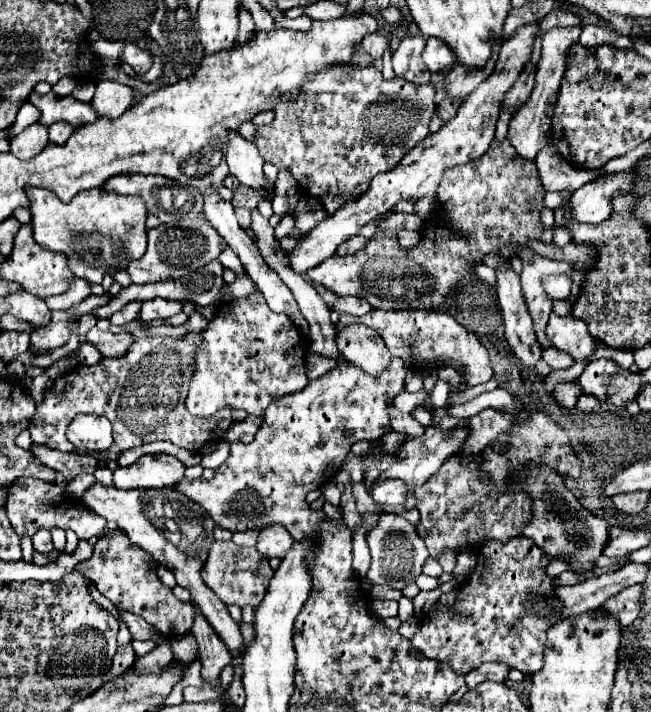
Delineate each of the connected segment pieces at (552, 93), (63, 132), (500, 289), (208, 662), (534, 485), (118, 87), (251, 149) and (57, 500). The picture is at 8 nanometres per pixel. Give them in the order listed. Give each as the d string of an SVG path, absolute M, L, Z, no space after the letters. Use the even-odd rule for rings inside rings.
M553 28L549 32L545 32L543 36L543 48L541 48L541 60L537 64L537 76L535 76L535 88L533 94L529 98L529 102L525 102L525 106L521 106L517 110L517 114L513 116L513 120L509 122L509 134L507 140L511 142L511 146L517 150L517 154L521 158L527 160L535 160L537 152L549 144L549 130L545 130L545 122L551 122L551 108L553 108L553 100L557 100L559 94L559 86L561 86L561 78L565 76L565 54L569 54L569 46L573 46L573 42L579 40L581 28Z
M57 122L57 124L49 126L49 140L55 144L63 144L73 134L73 130L75 128L69 126L69 122Z
M507 264L505 268L495 270L495 288L497 298L503 310L505 324L505 340L511 346L511 352L529 368L537 364L541 358L541 344L537 342L531 316L527 312L527 304L521 290L521 278Z
M193 606L193 608L195 608L195 622L191 626L191 634L195 636L197 646L199 646L199 662L203 666L201 678L203 678L203 682L217 686L219 672L223 670L223 666L227 666L233 660L233 656L223 646L221 638L209 626L209 622L205 622L205 618L201 618L197 606Z
M531 464L523 476L523 482L517 482L517 486L533 498L533 520L523 530L523 536L533 538L533 542L537 542L537 546L541 546L545 554L571 560L577 574L593 570L591 562L601 554L603 544L609 536L607 520L597 518L595 514L585 510L577 502L577 498L565 488L563 478L551 468Z
M113 80L99 82L95 96L91 100L91 106L97 110L97 114L107 118L119 118L133 104L135 104L133 88Z
M229 134L229 148L227 148L227 166L229 172L249 188L265 188L269 196L275 196L275 184L269 182L263 174L263 158L257 154L257 146L247 142L241 134Z
M19 478L13 482L9 496L7 496L5 510L19 538L33 536L37 530L61 528L61 530L73 530L79 540L89 540L105 530L107 520L101 518L99 514L93 514L93 510L89 510L81 500L69 500L65 494L65 484L67 482L49 486L35 478Z

